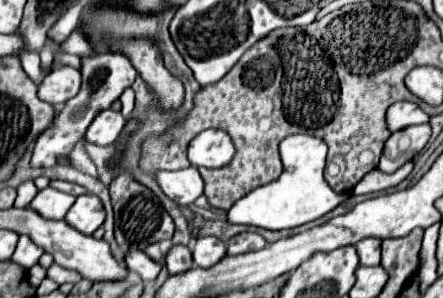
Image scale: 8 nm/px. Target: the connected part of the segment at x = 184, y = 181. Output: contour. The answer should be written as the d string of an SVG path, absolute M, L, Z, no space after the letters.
M197 169L183 171L159 171L155 173L155 183L161 191L177 205L191 205L203 195L203 179Z

